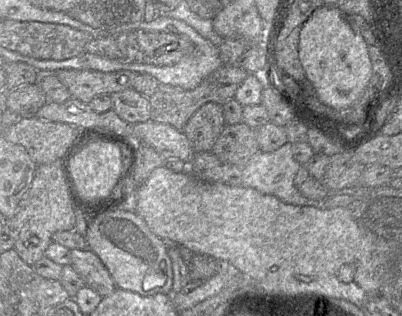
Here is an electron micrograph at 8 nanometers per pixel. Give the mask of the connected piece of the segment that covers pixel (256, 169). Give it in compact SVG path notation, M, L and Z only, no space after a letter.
M287 142L272 152L257 152L242 168L242 184L276 196L297 206L321 206L323 200L304 196L295 186L294 179L301 165L292 153L292 143Z

